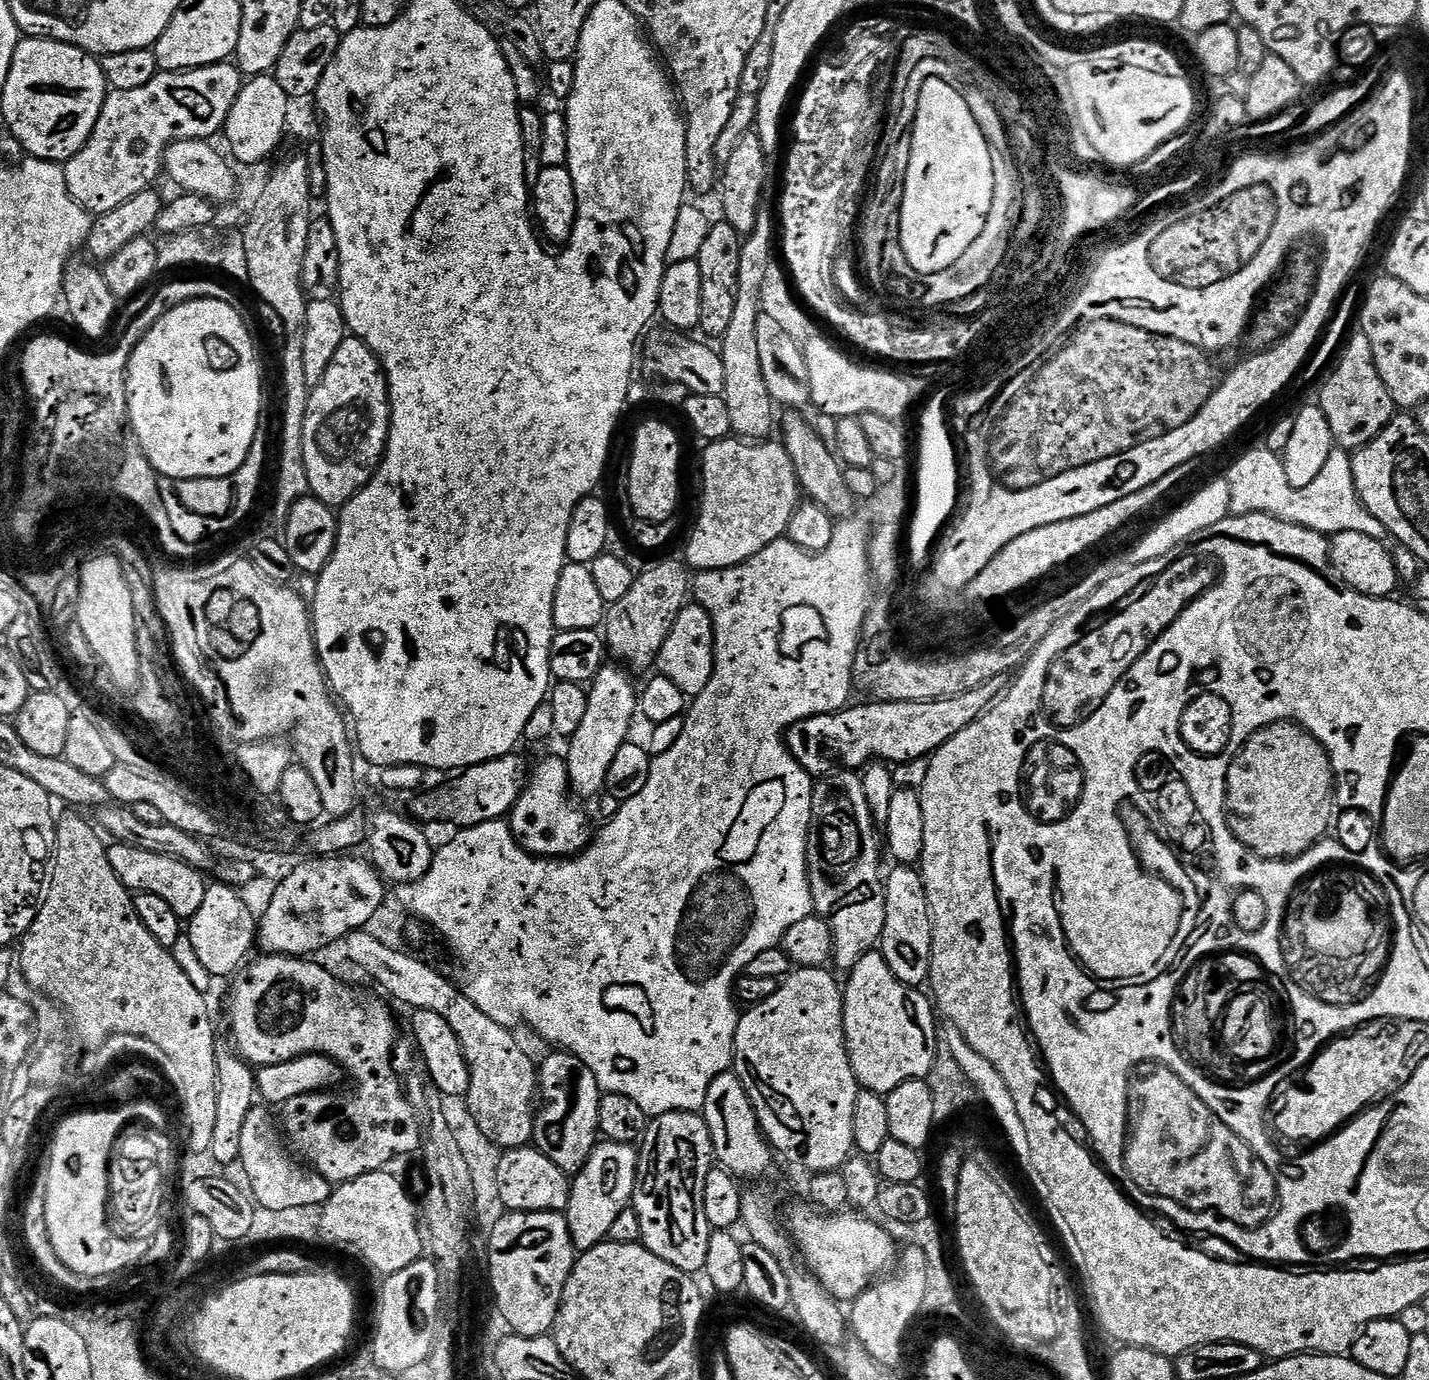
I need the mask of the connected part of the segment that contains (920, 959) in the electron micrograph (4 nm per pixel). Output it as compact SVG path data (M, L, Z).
M896 866L893 867L893 872L890 871L886 876L886 883L884 886L884 901L886 902L886 922L884 923L884 929L882 930L882 934L880 935L880 942L878 945L879 951L884 953L884 957L886 958L886 962L890 966L890 970L893 972L895 976L898 977L904 984L911 984L913 986L920 986L929 979L931 970L932 970L932 911L930 910L930 906L928 905L928 899L926 898L926 886L924 885L924 879L921 878L919 871L915 867L912 866Z

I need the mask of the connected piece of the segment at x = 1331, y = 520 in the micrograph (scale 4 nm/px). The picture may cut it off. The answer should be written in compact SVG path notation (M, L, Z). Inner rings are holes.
M1265 446L1252 448L1249 452L1244 452L1228 468L1226 479L1230 486L1230 506L1232 507L1231 515L1246 516L1248 514L1266 514L1279 520L1285 520L1291 524L1297 524L1303 528L1309 528L1315 532L1321 532L1326 537L1337 536L1340 532L1354 530L1358 534L1370 534L1370 538L1378 538L1387 541L1389 539L1386 526L1366 510L1362 498L1354 484L1354 470L1352 469L1352 456L1343 450L1333 450L1330 458L1326 458L1326 466L1322 466L1322 474L1310 482L1310 486L1295 488L1290 486L1290 481L1286 479L1283 467L1276 466L1272 468L1274 455Z

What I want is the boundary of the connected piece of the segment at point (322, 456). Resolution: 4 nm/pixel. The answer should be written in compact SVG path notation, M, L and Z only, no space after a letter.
M349 334L344 337L342 346L338 346L338 354L334 354L334 362L330 362L322 382L311 389L306 401L308 409L304 422L304 461L308 491L329 508L336 510L370 483L372 475L384 460L388 436L392 432L392 407L384 367L370 346L366 346L366 342Z

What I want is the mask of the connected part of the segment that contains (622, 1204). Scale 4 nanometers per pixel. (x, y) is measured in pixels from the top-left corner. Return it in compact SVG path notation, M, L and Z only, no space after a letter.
M597 1143L586 1166L575 1173L568 1193L566 1215L574 1246L580 1252L588 1252L594 1246L608 1240L610 1226L614 1226L618 1214L632 1203L636 1189L636 1166L638 1152L630 1144Z

